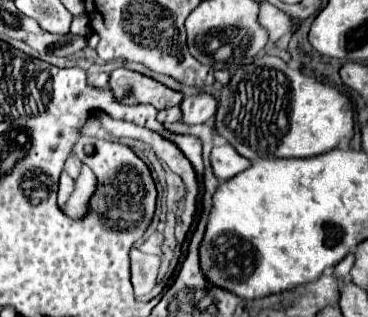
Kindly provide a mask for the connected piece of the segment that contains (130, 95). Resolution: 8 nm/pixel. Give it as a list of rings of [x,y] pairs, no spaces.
[[[116,68],[110,72],[110,92],[122,104],[152,104],[156,110],[172,108],[182,102],[182,94],[138,72]]]

